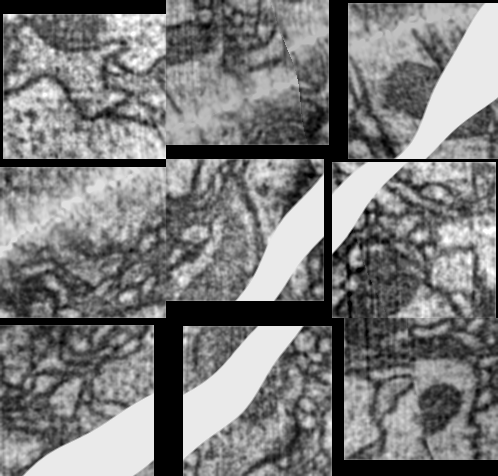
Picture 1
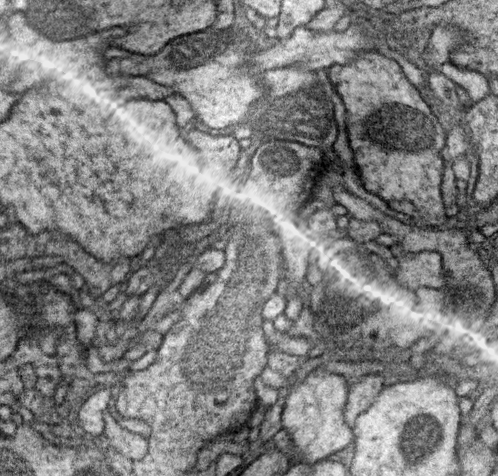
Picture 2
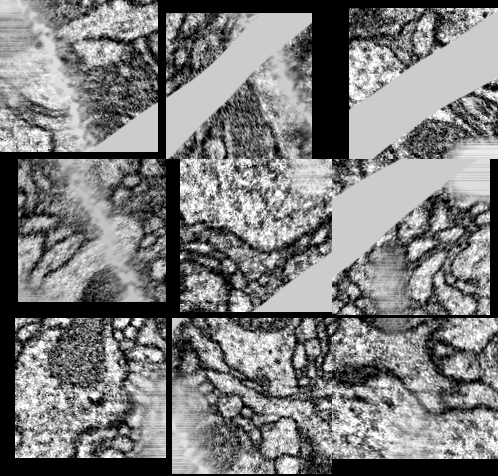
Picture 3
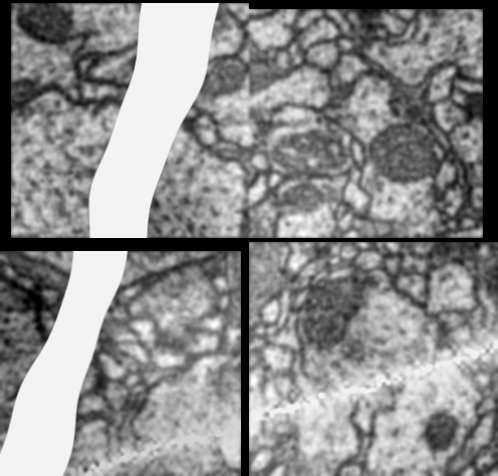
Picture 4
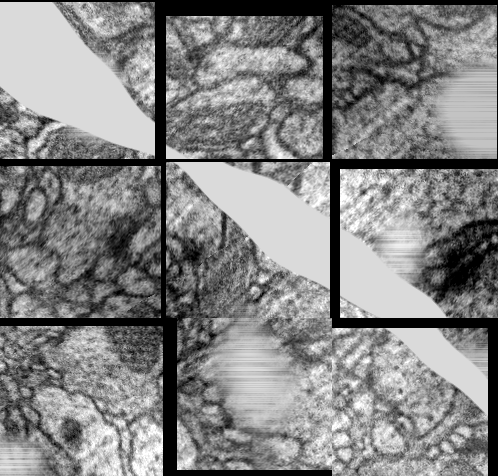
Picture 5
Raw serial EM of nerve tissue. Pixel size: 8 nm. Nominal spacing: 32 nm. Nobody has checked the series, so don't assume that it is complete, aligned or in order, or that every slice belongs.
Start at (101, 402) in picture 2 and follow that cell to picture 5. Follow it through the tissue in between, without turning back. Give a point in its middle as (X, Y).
(386, 439)

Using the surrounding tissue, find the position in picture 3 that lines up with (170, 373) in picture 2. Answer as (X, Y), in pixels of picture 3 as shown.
(36, 374)

